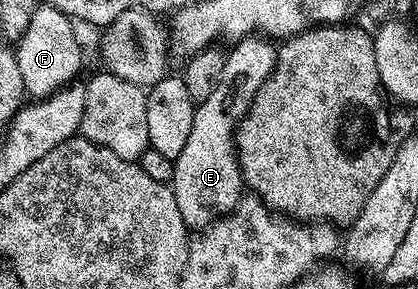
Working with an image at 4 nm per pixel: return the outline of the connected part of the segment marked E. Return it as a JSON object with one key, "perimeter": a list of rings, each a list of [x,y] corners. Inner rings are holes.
{"perimeter":[[[264,37],[239,40],[233,46],[236,48],[227,52],[226,69],[222,69],[222,81],[218,81],[214,93],[196,104],[194,125],[190,125],[190,137],[186,137],[186,145],[174,161],[174,177],[170,184],[174,201],[178,201],[178,213],[182,213],[182,221],[189,229],[207,229],[240,204],[242,180],[234,134],[237,123],[248,112],[258,89],[276,64],[277,48],[268,43],[271,42]]]}

